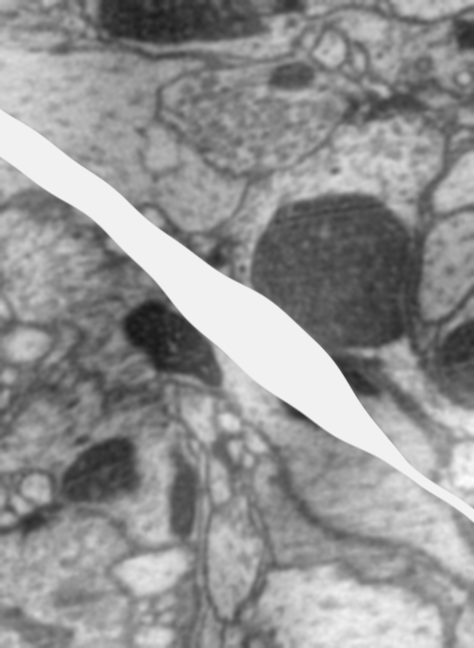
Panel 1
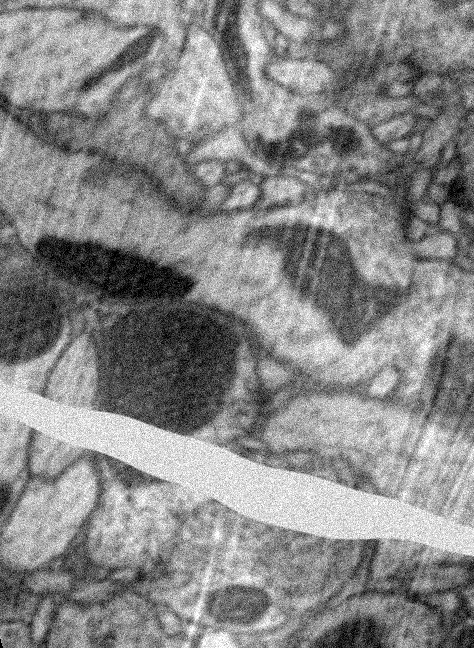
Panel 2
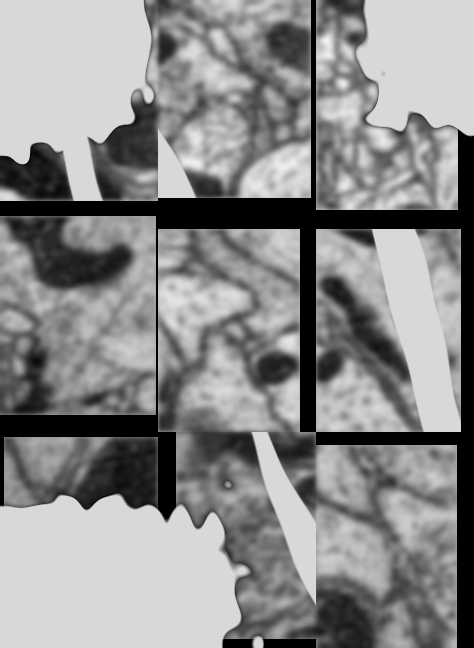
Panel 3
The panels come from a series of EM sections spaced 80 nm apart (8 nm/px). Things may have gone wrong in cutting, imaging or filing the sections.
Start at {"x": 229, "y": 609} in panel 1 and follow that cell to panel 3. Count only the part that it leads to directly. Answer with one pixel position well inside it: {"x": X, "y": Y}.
{"x": 186, "y": 304}

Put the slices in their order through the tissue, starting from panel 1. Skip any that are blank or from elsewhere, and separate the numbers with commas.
1, 2, 3

